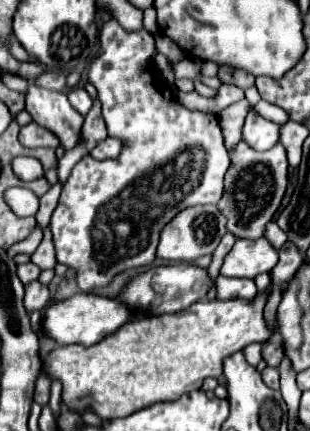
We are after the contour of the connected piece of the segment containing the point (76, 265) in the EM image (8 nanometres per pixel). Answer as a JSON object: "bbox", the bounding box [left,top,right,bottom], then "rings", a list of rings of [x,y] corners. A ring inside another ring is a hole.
{"bbox":[51,19,229,293],"rings":[[[111,19],[107,23],[103,23],[101,31],[99,31],[99,45],[101,45],[101,55],[91,63],[89,67],[89,83],[97,89],[99,93],[99,101],[101,101],[101,109],[103,109],[103,119],[107,123],[107,133],[109,137],[115,137],[115,139],[121,139],[123,141],[123,149],[119,153],[119,157],[115,159],[105,159],[105,161],[95,161],[95,159],[89,159],[89,157],[83,157],[71,171],[67,183],[63,185],[63,193],[59,197],[59,203],[57,203],[57,209],[53,211],[53,217],[51,217],[51,233],[53,233],[53,245],[55,245],[55,251],[57,251],[57,261],[67,265],[73,273],[75,273],[75,281],[77,281],[77,287],[83,291],[83,293],[91,293],[93,289],[99,289],[103,285],[109,285],[119,273],[127,271],[127,269],[137,269],[137,267],[147,267],[155,261],[155,249],[157,249],[157,243],[159,243],[159,233],[161,229],[179,213],[183,211],[185,207],[191,207],[191,205],[205,205],[205,203],[213,203],[217,205],[221,201],[221,195],[223,195],[223,177],[229,169],[229,155],[227,155],[227,149],[223,145],[223,135],[221,135],[221,127],[219,127],[219,119],[217,115],[213,113],[201,113],[201,111],[191,111],[187,107],[183,107],[179,101],[173,99],[173,93],[161,93],[161,79],[159,75],[155,73],[153,65],[151,65],[151,57],[157,53],[155,49],[155,39],[149,31],[141,29],[141,31],[125,31],[117,19]],[[185,149],[195,149],[195,159],[187,159],[187,163],[195,163],[195,167],[187,167],[187,171],[191,173],[173,173],[173,171],[167,171],[165,173],[165,167],[169,165],[175,165],[175,159],[179,153],[183,153]]]}

